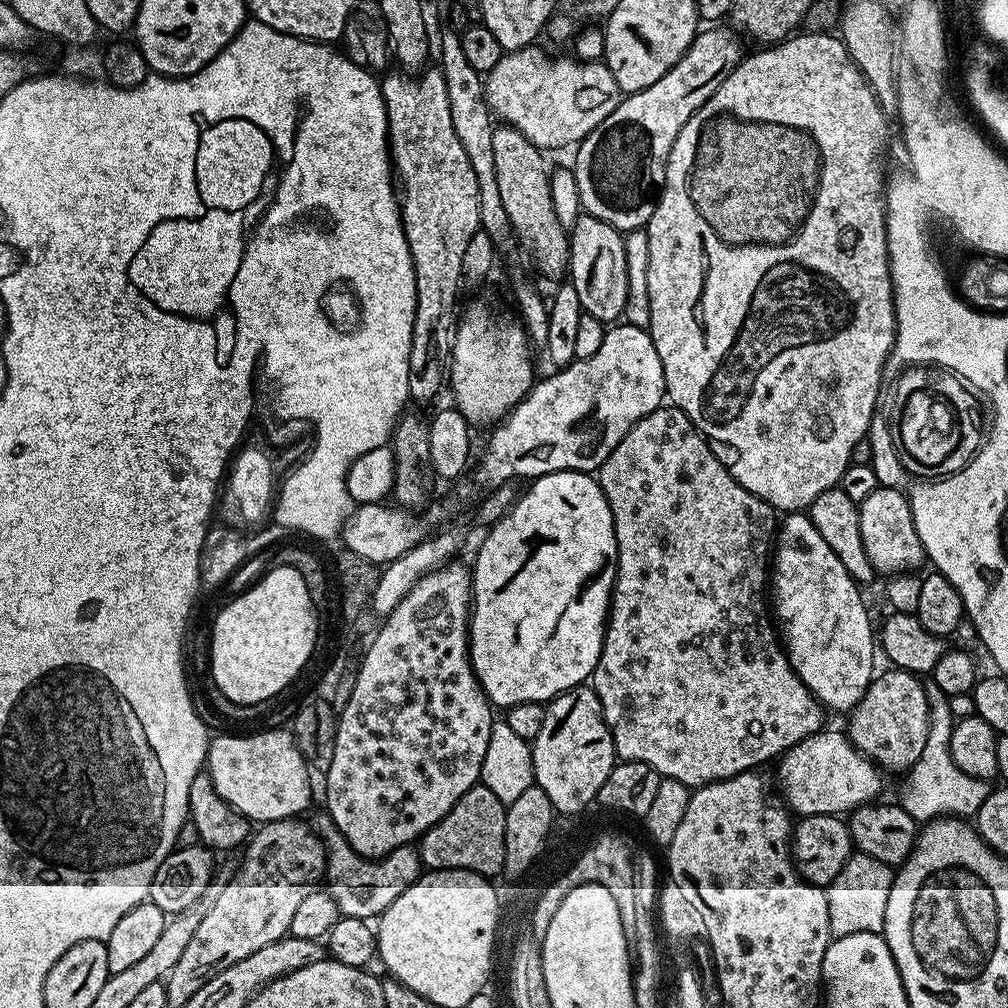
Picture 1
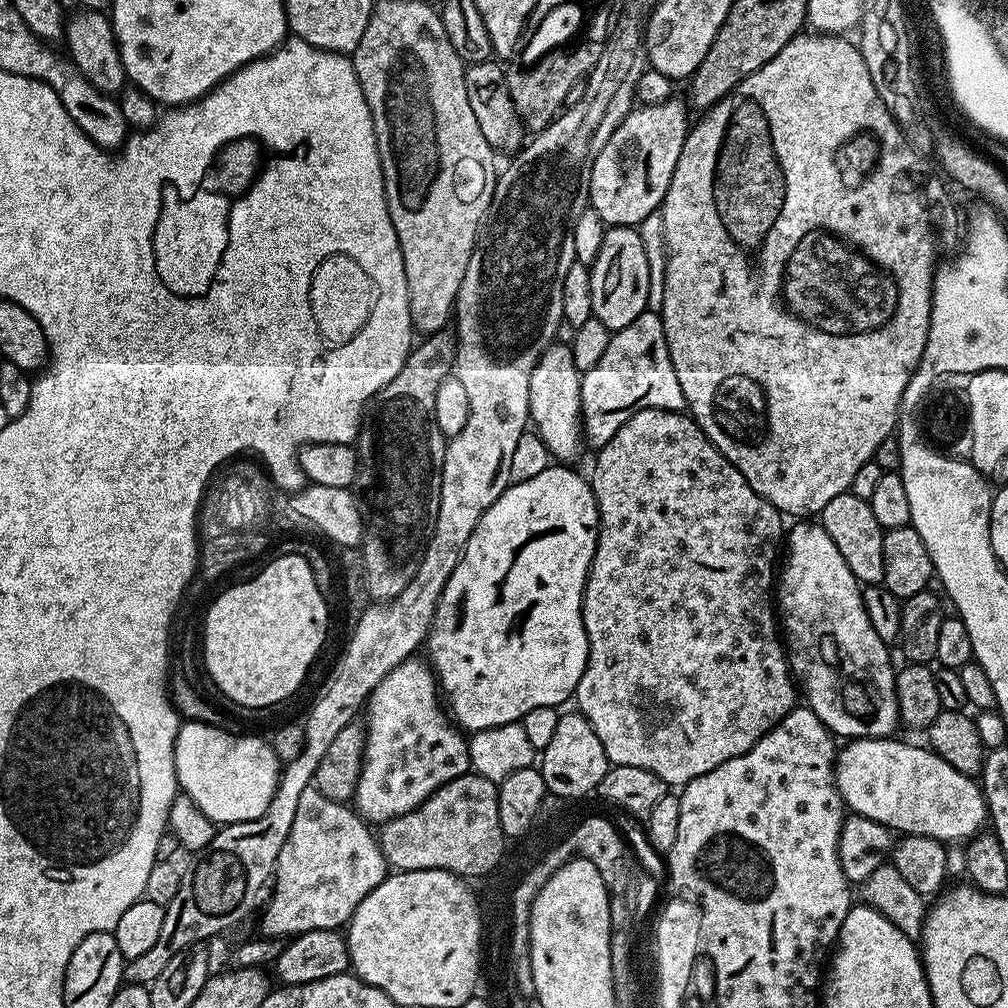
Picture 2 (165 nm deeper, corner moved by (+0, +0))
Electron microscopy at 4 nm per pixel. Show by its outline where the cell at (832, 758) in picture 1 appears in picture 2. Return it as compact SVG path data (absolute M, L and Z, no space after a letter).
M866 736L863 739L849 739L845 748L843 745L839 749L834 775L845 809L885 824L893 833L904 836L925 836L941 842L967 842L973 839L988 820L988 803L984 801L983 788L971 775L960 773L930 747L919 748L916 744L896 739Z

